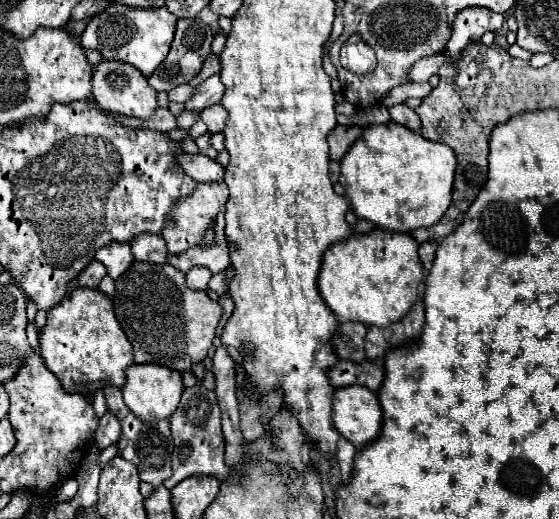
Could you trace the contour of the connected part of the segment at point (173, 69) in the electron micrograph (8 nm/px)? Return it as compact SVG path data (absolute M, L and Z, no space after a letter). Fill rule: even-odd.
M180 19L172 49L164 59L164 65L148 79L156 91L170 91L176 85L188 83L200 73L206 57L210 55L212 33L200 19Z

